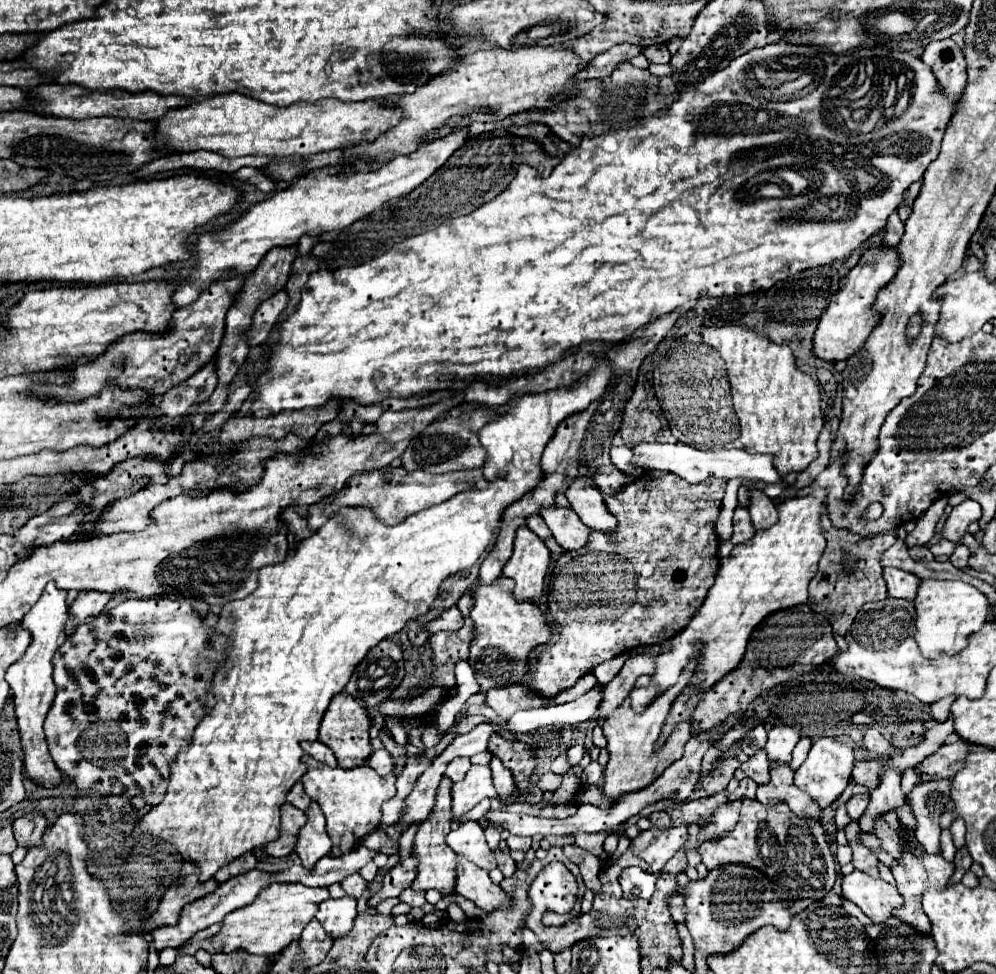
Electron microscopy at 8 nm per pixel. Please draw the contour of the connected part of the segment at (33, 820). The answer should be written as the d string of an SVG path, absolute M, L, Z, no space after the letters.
M27 814L13 822L13 830L15 830L17 844L23 846L25 850L29 850L35 844L41 846L41 838L47 830L47 822L41 814Z

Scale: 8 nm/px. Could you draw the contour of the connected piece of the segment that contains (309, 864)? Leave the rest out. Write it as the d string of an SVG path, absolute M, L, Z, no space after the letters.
M317 802L311 804L311 808L305 812L307 814L307 824L301 828L301 834L297 838L297 856L301 858L303 866L313 870L319 858L331 852L331 838L325 830L325 818L321 814L321 808Z

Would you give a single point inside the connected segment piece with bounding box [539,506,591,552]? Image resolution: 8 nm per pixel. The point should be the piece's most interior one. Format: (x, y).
(569, 531)

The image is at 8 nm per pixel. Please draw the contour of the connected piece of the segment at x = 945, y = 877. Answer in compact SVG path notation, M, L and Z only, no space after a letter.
M907 852L907 854L905 854L905 860L899 862L899 864L893 868L893 876L895 876L895 880L897 880L897 890L899 890L899 894L901 894L903 900L905 900L903 908L895 910L893 914L895 914L899 920L907 922L907 926L913 926L919 934L929 934L931 924L929 924L925 912L921 910L921 896L923 896L925 890L929 890L929 888L947 886L951 874L953 874L953 864L947 862L941 854L935 854L935 856L925 854L925 856L921 856L921 858L917 858L917 856L911 856L911 854Z

